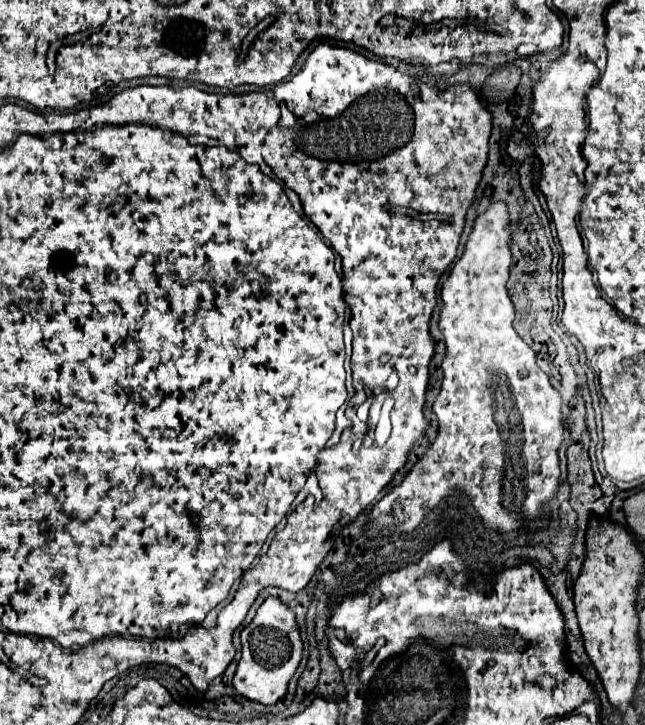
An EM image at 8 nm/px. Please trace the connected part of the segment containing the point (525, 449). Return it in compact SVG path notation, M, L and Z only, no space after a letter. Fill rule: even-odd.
M502 201L492 203L490 209L476 219L466 249L462 257L454 263L450 277L442 287L444 309L440 313L440 327L448 351L442 361L442 389L434 403L434 413L438 417L440 431L436 441L428 447L426 455L410 469L404 481L398 487L394 487L382 501L376 503L366 523L368 537L388 535L394 529L402 533L414 531L418 523L424 519L424 515L438 507L438 503L448 495L448 491L452 493L454 489L462 489L472 499L474 509L480 513L488 529L508 533L522 527L522 523L536 519L540 507L546 501L550 501L558 491L562 399L560 393L550 385L548 375L540 367L536 367L534 351L516 335L512 327L514 305L506 291L506 281L510 277L512 263L512 255L508 249L508 225L510 219L506 205Z

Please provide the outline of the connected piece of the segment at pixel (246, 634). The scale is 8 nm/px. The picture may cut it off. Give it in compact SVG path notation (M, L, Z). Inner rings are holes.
M268 597L256 611L252 623L242 629L242 659L234 675L234 689L256 703L274 705L286 695L288 681L292 679L298 663L286 663L294 649L300 649L300 629L294 613L278 599Z

